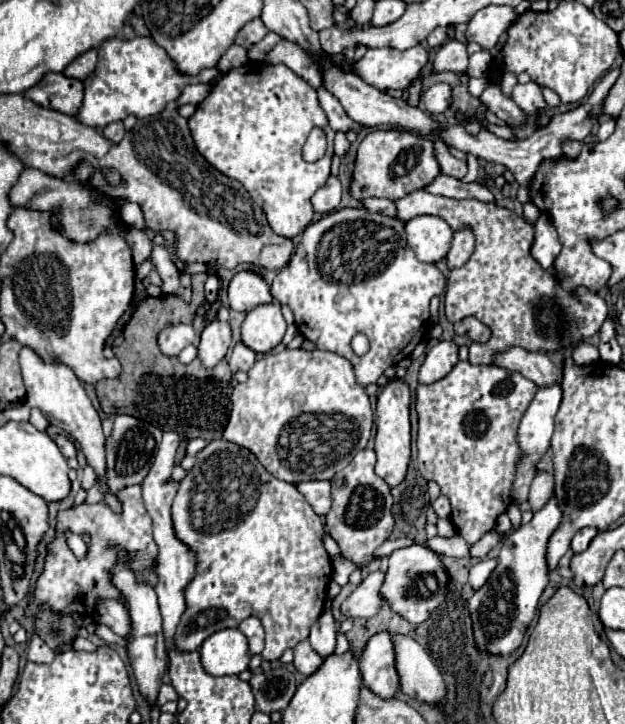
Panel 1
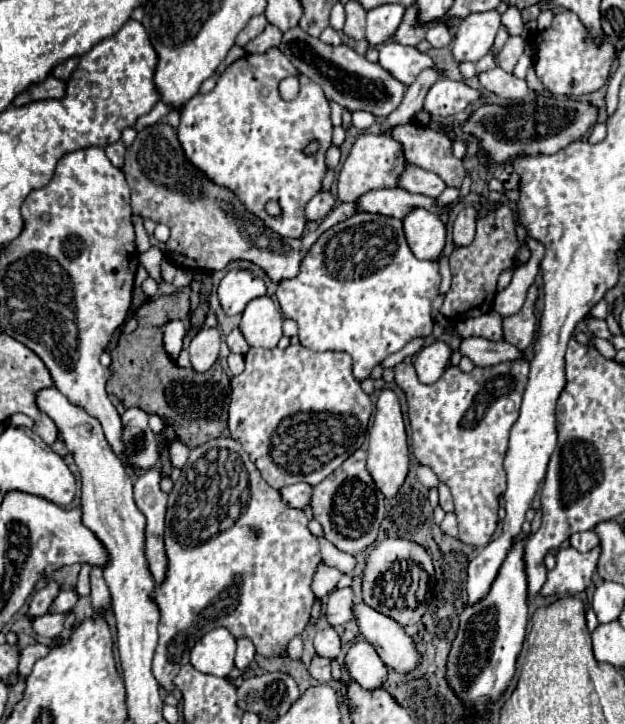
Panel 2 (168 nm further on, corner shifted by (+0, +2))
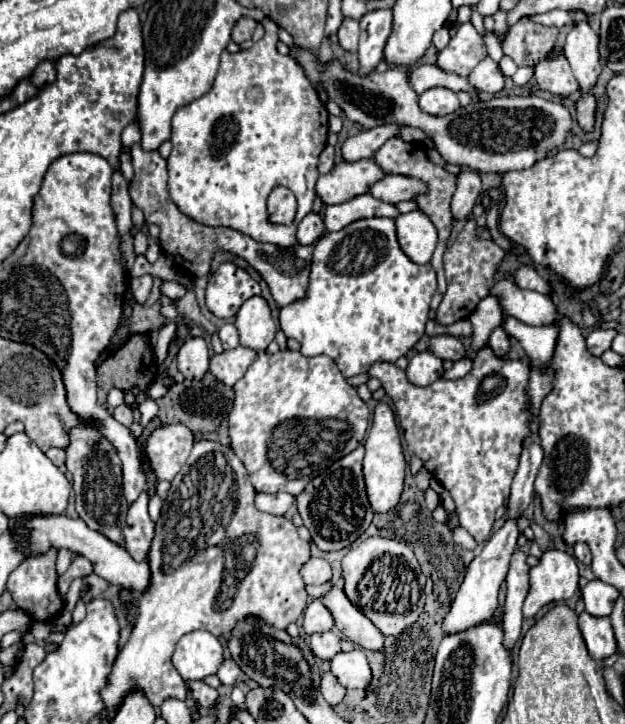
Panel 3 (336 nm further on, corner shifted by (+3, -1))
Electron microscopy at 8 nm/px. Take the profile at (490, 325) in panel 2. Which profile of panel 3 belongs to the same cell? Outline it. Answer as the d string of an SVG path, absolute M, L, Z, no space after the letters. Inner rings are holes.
M501 326L491 332L487 344L493 348L493 352L495 352L497 356L505 356L507 350L509 350L509 338L507 338L507 334L505 334L505 330L503 330Z

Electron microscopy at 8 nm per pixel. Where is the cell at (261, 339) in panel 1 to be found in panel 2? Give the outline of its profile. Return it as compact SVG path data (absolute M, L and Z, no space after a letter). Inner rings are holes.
M264 295L252 299L246 305L240 331L252 347L276 347L282 337L282 321L282 311L268 295Z

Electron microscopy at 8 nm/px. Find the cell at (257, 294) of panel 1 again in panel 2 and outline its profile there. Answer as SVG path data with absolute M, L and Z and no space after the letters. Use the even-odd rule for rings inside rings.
M246 269L228 271L218 285L218 299L226 315L242 313L248 301L262 295L266 295L264 281Z

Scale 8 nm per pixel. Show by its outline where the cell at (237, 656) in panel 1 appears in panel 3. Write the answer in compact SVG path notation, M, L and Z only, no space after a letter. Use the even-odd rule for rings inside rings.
M195 630L179 640L173 664L183 680L203 680L223 664L223 646L211 632Z

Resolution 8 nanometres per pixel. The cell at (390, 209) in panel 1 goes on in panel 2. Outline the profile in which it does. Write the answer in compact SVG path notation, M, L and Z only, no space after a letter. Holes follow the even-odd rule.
M156 123L144 131L138 133L136 141L126 149L126 163L124 163L124 175L132 191L132 211L134 215L140 215L144 219L152 219L156 223L164 223L170 227L170 239L166 241L166 257L182 269L206 269L206 271L218 271L224 269L230 261L236 259L246 259L256 263L258 267L264 269L264 273L274 281L280 283L284 279L292 279L300 273L300 263L304 259L304 249L306 253L314 245L314 241L330 227L336 223L352 217L356 213L356 203L340 203L330 211L330 215L320 223L320 227L306 237L300 239L284 239L276 235L272 229L268 229L256 215L252 215L238 199L234 193L230 193L226 187L214 185L212 181L206 179L204 173L200 173L182 153L180 143L176 139L176 131L168 123Z

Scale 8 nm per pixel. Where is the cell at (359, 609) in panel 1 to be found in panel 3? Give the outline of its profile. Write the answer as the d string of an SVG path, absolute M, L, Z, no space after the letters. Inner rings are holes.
M313 600L313 602L305 608L303 630L305 630L307 634L325 632L325 630L331 630L333 626L335 626L335 620L333 620L329 608L327 608L321 600Z

